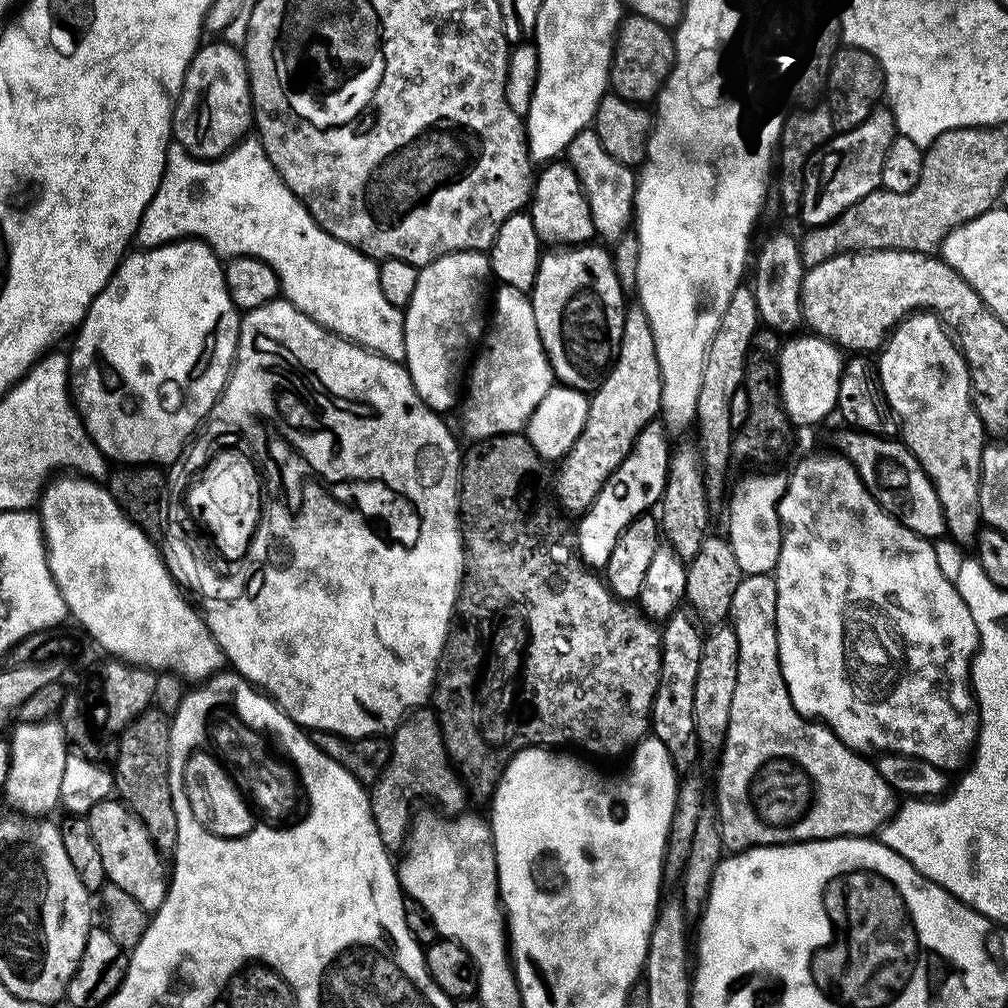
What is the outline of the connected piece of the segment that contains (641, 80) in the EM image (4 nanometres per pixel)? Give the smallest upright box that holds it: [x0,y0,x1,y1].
[610,15,676,105]

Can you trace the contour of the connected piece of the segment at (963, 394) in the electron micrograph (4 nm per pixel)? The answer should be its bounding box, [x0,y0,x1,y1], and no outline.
[878,310,986,545]

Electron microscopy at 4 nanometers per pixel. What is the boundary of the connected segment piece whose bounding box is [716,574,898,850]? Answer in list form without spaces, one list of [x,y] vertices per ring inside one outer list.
[[[743,575],[734,590],[727,617],[738,638],[738,678],[734,682],[734,702],[730,702],[730,722],[722,749],[720,777],[716,780],[720,837],[732,850],[769,844],[798,844],[806,840],[835,840],[838,836],[871,837],[896,815],[897,793],[893,792],[886,778],[878,774],[871,759],[868,761],[844,745],[827,724],[801,716],[794,702],[790,702],[778,658],[777,610],[775,575]]]

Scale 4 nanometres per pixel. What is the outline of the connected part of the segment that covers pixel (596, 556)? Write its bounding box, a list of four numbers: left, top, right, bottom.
[576,422,668,570]

